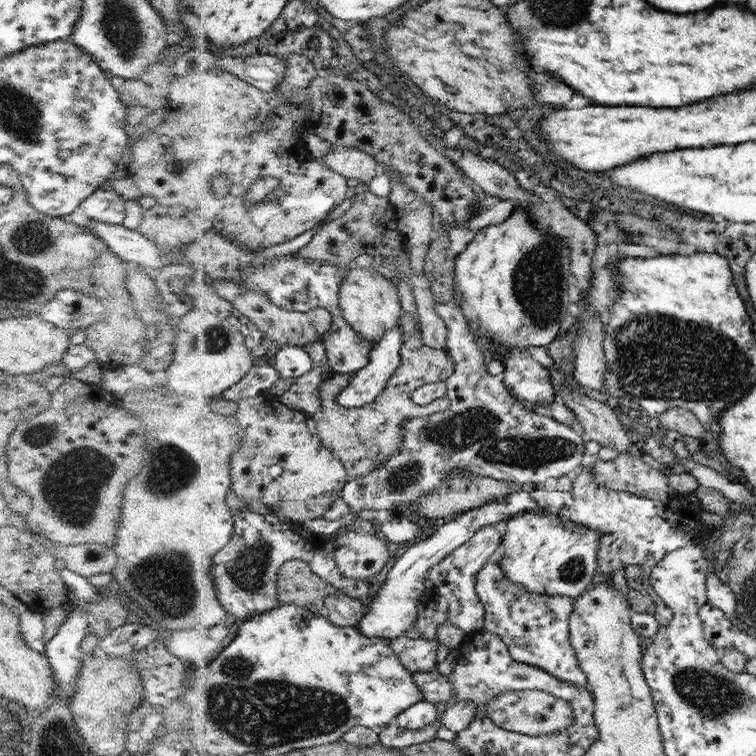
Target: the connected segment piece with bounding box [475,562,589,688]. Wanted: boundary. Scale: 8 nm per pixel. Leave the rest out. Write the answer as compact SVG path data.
M488 562L480 570L475 590L486 607L484 630L500 635L513 658L546 670L574 686L589 686L586 672L571 645L570 620L574 604L568 596L534 594L526 586L509 580L499 562Z

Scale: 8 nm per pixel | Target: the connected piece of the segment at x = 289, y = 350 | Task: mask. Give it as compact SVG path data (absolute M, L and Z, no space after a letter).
M281 346L275 356L275 367L280 370L281 378L297 379L308 374L315 366L312 355L303 346Z

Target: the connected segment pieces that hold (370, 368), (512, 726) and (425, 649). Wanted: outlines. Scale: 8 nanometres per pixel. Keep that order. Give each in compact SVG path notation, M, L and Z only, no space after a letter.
M402 324L386 334L372 351L372 362L364 370L352 374L341 392L339 402L348 408L364 408L375 402L402 364L405 331Z
M508 690L490 700L485 710L496 726L529 737L552 735L574 724L572 703L542 690Z
M406 635L393 640L396 654L403 659L404 664L414 673L437 672L438 648L440 640L426 640L422 638L408 638Z

